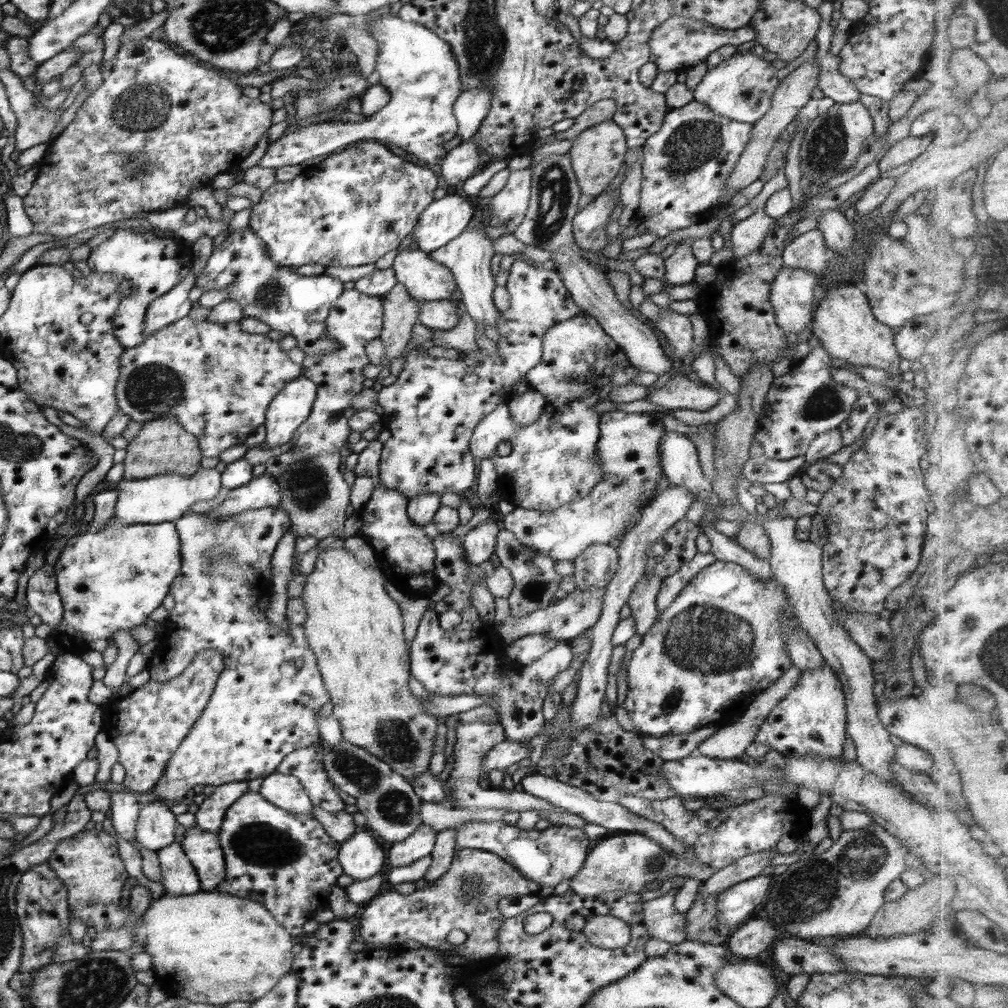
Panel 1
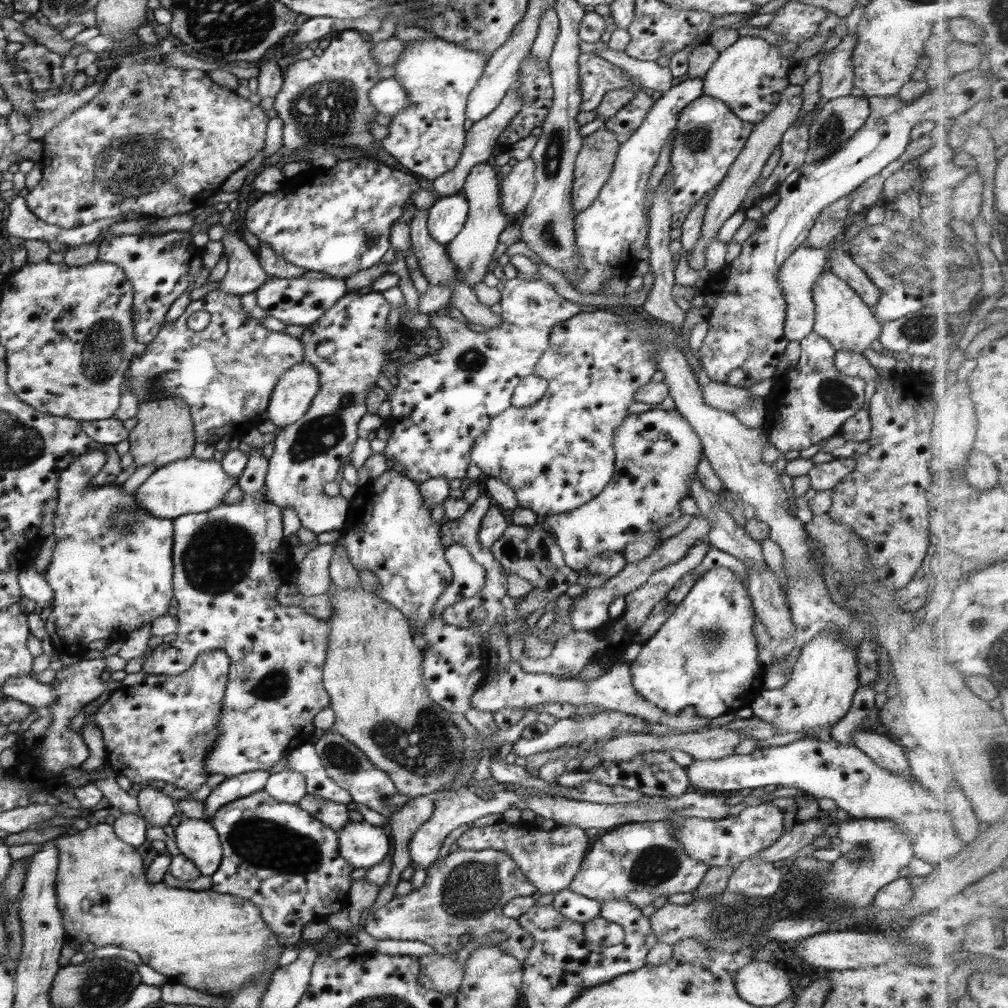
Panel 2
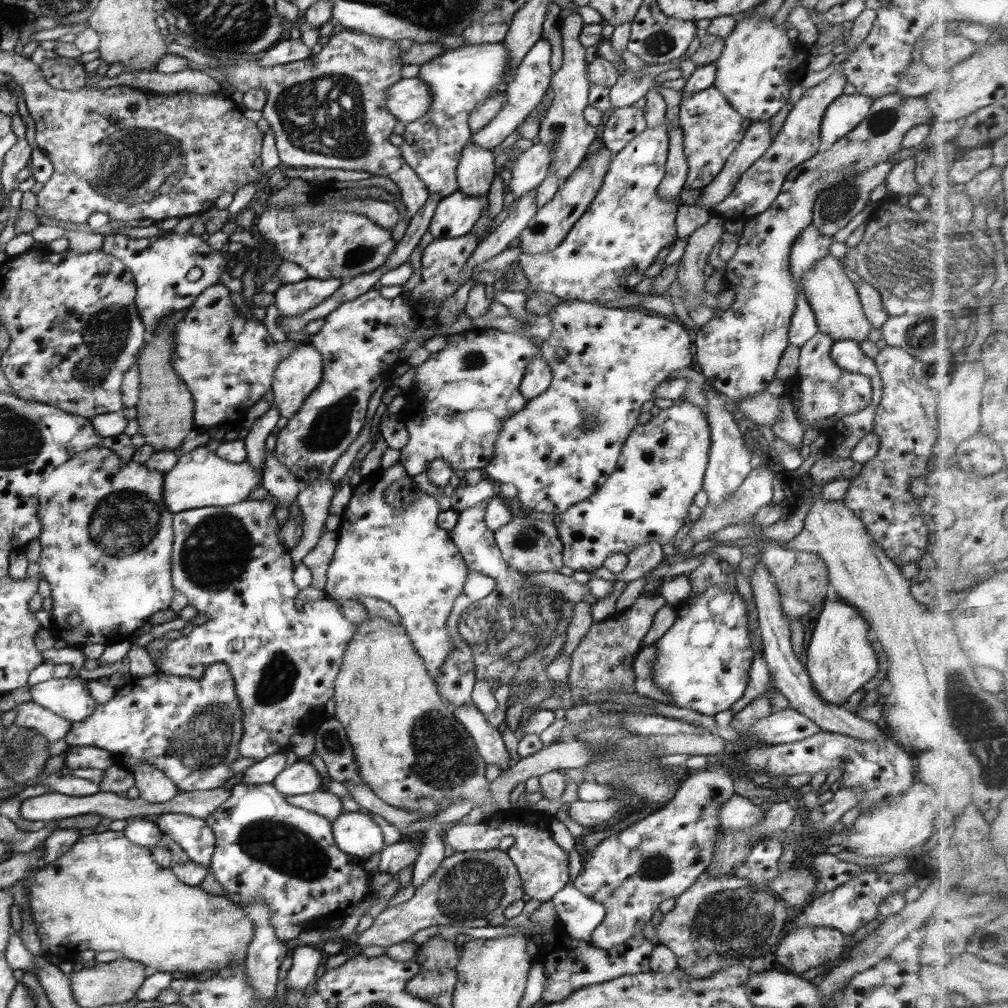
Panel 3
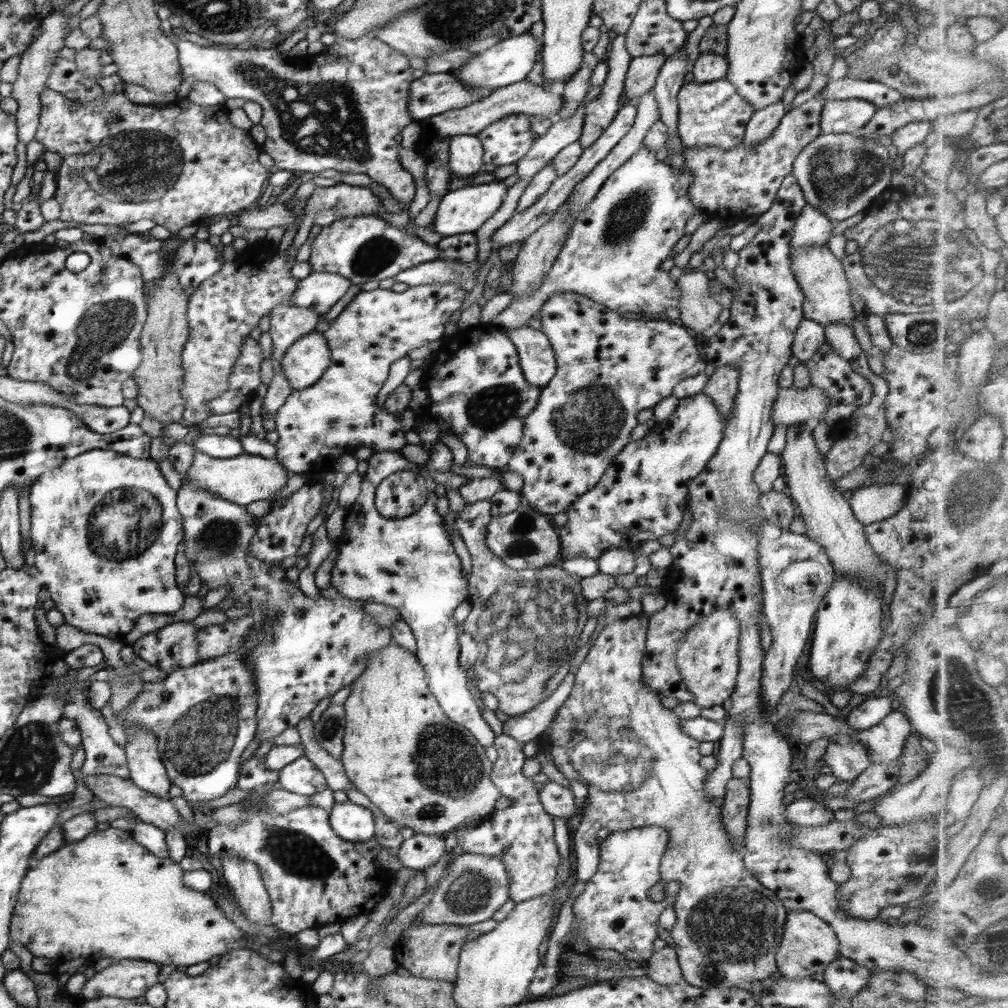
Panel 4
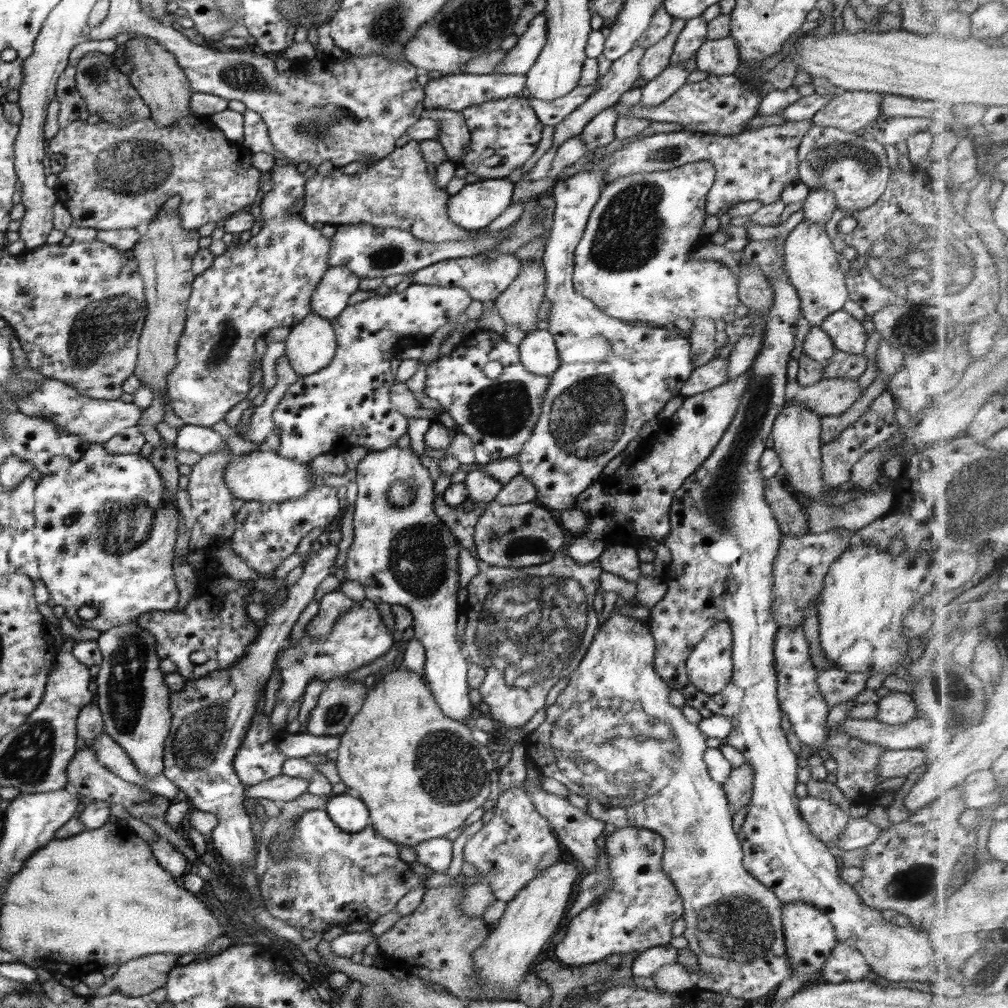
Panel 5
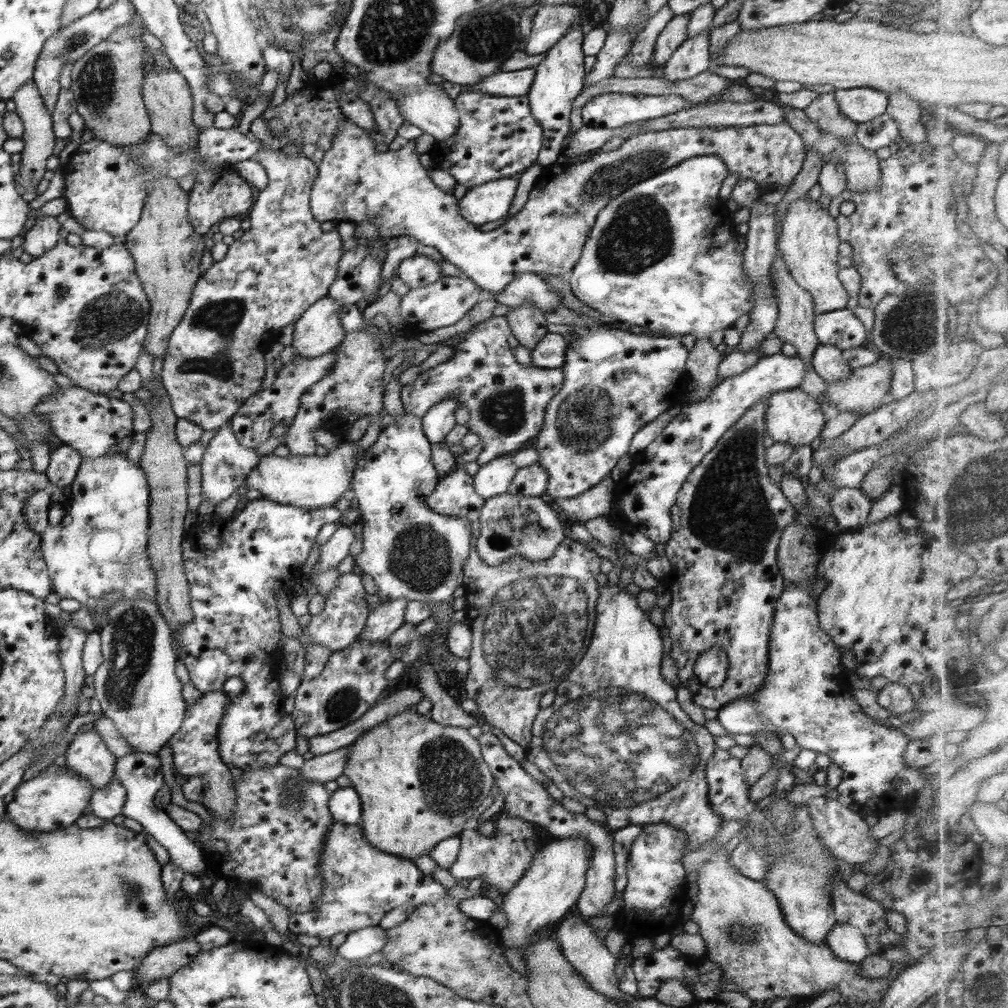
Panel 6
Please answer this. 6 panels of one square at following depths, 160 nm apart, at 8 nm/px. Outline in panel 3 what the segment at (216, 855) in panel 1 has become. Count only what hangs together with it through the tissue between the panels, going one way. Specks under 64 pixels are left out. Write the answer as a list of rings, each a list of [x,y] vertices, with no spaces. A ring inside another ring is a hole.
[[[164,813],[152,819],[163,834],[182,847],[190,861],[208,868],[215,849],[215,836],[205,819],[176,813]]]

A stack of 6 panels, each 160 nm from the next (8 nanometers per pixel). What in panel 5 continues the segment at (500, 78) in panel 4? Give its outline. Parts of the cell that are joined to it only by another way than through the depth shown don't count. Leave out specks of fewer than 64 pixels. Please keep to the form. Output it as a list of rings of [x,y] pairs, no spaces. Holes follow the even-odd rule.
[[[544,13],[530,20],[528,29],[507,49],[507,55],[497,64],[492,74],[520,74],[524,76],[532,68],[547,41],[546,16]]]

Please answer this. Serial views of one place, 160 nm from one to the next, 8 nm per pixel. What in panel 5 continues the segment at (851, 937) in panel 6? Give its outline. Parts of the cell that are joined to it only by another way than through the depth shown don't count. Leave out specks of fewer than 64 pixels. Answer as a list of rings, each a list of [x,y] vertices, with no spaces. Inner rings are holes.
[[[839,942],[821,972],[826,983],[842,984],[864,980],[870,970],[867,960],[854,946]]]

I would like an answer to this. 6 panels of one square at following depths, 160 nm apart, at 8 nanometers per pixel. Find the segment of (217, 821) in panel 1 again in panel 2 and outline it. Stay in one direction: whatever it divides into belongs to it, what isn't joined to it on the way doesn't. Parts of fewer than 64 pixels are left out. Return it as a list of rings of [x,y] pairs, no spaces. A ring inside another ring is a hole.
[[[259,770],[245,772],[238,776],[226,777],[204,800],[205,815],[202,819],[209,821],[212,814],[219,808],[222,808],[222,805],[226,805],[238,797],[250,796],[262,790],[270,775],[269,770]]]

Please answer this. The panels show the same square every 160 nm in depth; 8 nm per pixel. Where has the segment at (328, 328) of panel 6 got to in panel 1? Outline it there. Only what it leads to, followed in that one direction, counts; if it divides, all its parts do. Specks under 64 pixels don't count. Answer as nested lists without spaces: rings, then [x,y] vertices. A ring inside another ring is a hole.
[[[300,375],[296,380],[291,380],[272,399],[268,410],[265,412],[265,428],[267,450],[282,446],[294,438],[294,432],[300,428],[311,413],[317,395],[317,384]]]

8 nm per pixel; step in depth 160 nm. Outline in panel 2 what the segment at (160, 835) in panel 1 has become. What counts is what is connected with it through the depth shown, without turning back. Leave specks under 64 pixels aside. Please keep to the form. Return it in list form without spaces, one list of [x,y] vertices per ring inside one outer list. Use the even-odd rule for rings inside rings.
[[[148,785],[138,792],[136,798],[146,822],[171,828],[179,813],[176,813],[175,800],[170,797],[169,791]]]

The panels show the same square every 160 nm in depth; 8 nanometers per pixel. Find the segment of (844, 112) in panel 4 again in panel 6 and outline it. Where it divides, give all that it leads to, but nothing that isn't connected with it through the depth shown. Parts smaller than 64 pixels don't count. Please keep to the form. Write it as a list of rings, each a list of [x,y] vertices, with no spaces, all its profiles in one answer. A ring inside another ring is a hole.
[[[874,88],[836,89],[834,97],[840,112],[856,124],[865,123],[887,112],[887,94]]]

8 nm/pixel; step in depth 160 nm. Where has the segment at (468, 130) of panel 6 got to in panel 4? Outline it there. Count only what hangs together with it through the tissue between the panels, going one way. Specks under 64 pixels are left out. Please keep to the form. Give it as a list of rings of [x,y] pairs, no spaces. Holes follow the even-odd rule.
[[[511,114],[477,132],[484,156],[483,164],[506,166],[522,160],[534,144],[536,133],[530,129],[529,115]]]

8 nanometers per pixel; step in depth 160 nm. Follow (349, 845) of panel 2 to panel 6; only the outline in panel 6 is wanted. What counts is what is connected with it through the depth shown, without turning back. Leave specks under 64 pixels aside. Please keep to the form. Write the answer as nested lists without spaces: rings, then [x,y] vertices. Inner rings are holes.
[[[338,787],[330,795],[329,811],[335,822],[358,825],[361,822],[361,800],[355,788]]]

